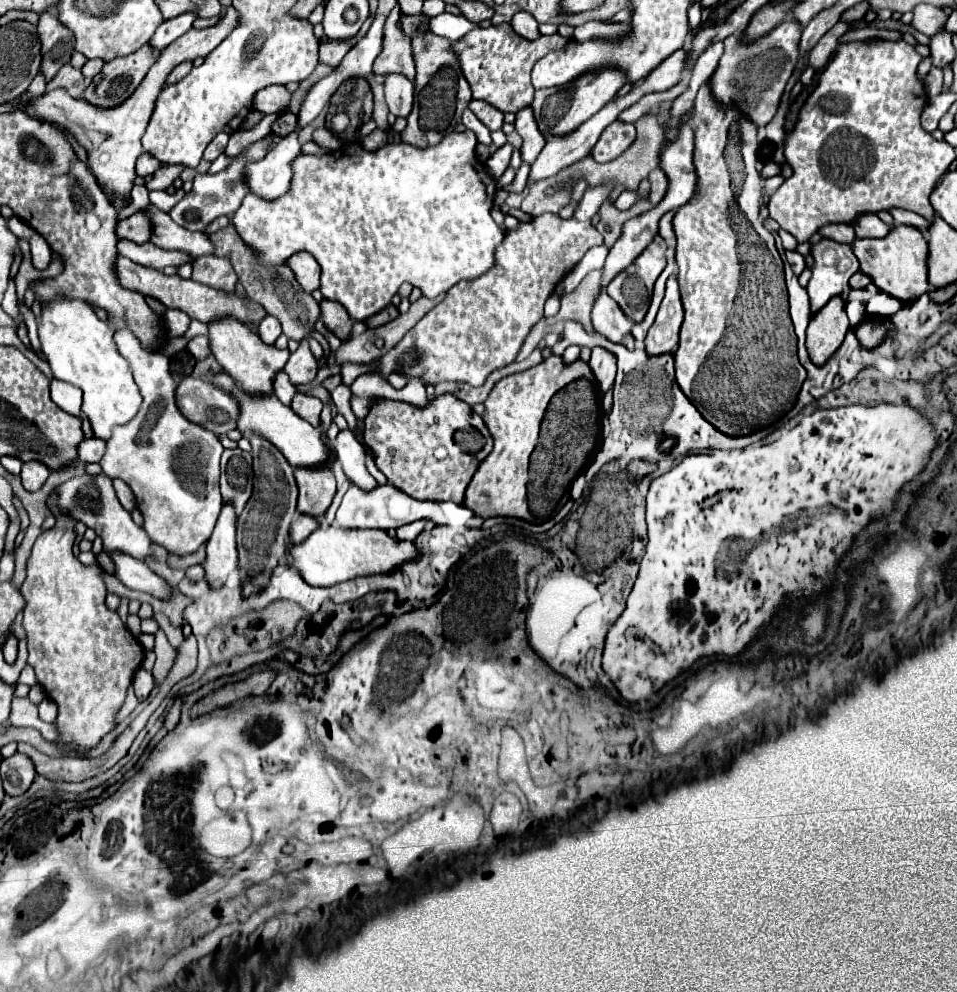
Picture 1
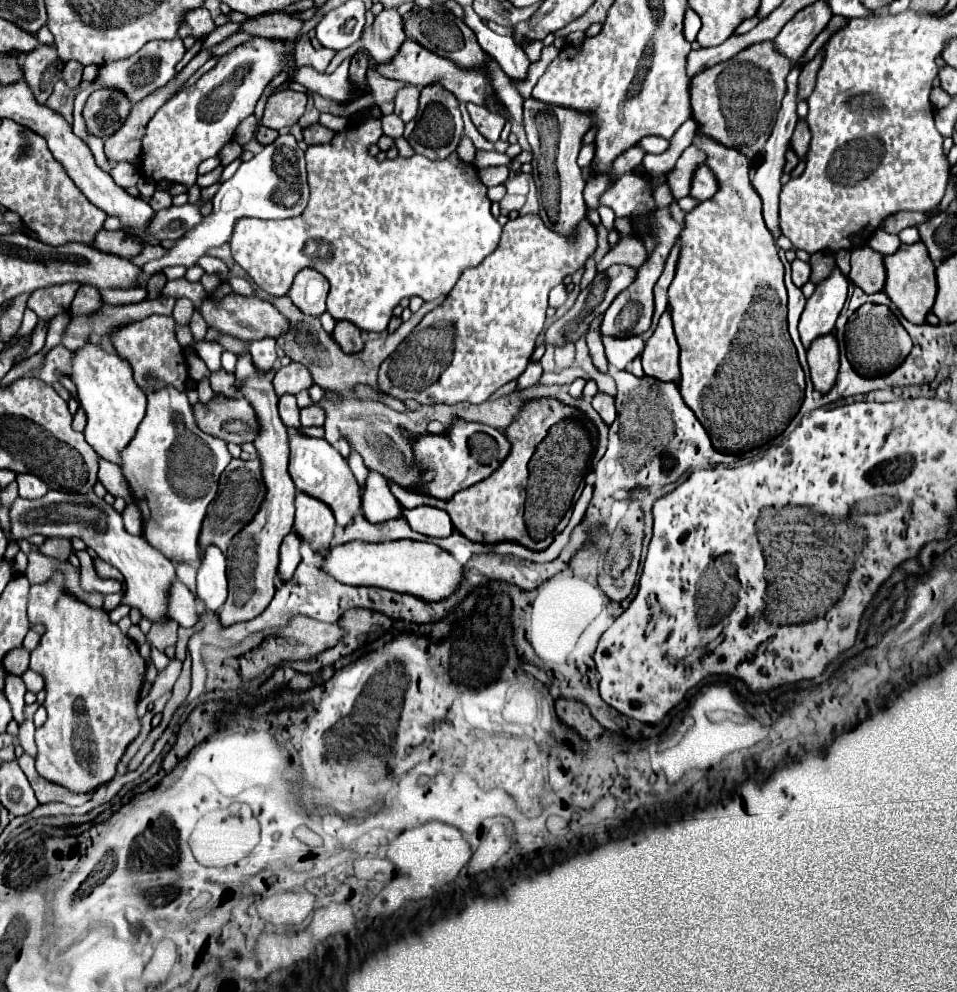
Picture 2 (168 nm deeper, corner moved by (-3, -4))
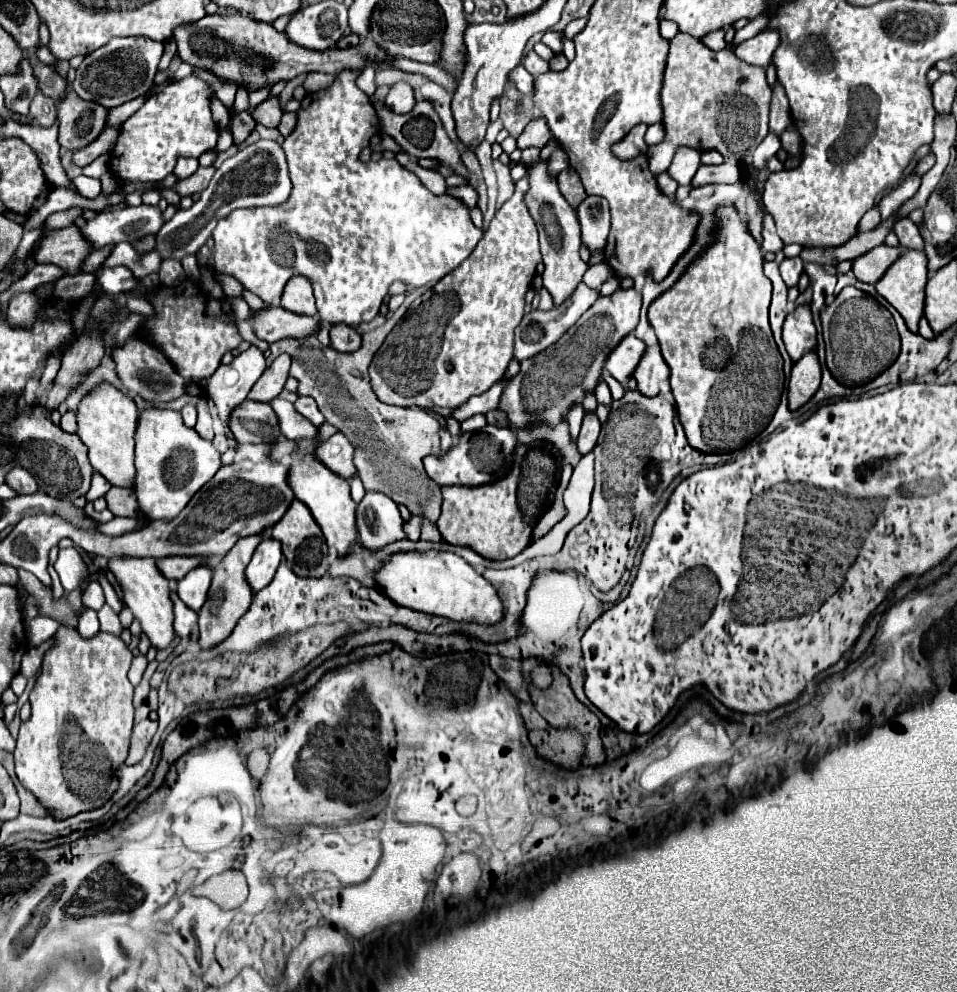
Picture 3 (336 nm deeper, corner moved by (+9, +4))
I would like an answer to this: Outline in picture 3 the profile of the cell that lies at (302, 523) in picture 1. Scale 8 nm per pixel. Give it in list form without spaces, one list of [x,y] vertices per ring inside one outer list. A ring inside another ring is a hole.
[[[266,537],[256,547],[252,561],[246,567],[246,581],[250,583],[252,593],[258,593],[272,581],[280,561],[282,561],[282,545],[276,539]]]

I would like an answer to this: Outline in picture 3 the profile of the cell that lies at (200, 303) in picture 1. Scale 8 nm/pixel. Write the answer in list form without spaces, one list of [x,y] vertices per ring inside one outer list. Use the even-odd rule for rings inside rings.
[[[270,307],[266,311],[256,311],[250,323],[256,335],[268,343],[276,343],[280,339],[304,339],[308,335],[314,335],[318,329],[316,323],[314,327],[308,327],[300,315],[284,311],[282,307]]]

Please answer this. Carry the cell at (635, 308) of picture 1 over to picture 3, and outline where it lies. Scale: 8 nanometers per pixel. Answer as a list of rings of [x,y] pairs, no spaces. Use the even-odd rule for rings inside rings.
[[[618,289],[610,297],[600,297],[596,303],[546,351],[520,363],[520,371],[512,377],[500,397],[498,409],[506,413],[506,421],[512,429],[526,429],[546,423],[556,427],[568,411],[584,401],[586,393],[594,393],[602,381],[604,359],[618,343],[636,329],[642,297],[636,289]]]

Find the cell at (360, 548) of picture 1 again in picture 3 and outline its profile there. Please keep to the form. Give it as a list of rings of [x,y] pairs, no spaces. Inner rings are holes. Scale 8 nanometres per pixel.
[[[448,551],[396,553],[376,573],[376,581],[394,603],[428,615],[478,625],[496,625],[504,617],[504,605],[500,601],[498,591],[480,573],[476,573],[462,557]]]

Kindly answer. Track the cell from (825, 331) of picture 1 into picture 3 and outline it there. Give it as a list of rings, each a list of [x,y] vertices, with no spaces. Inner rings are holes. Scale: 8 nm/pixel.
[[[814,351],[794,363],[788,383],[788,409],[800,409],[820,387],[820,363]]]

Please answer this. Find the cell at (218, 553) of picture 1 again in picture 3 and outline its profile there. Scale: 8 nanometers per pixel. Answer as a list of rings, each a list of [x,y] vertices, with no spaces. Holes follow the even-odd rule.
[[[198,567],[198,569],[190,571],[190,575],[180,579],[176,593],[182,599],[182,603],[186,603],[186,607],[198,611],[206,601],[210,579],[212,579],[210,567]]]

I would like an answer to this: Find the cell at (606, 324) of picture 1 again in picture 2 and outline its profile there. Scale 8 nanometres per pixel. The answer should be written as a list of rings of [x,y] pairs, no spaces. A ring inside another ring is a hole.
[[[606,337],[604,339],[604,347],[606,347],[606,357],[608,363],[616,369],[626,369],[626,365],[642,353],[644,349],[644,341],[640,337],[624,337],[624,339],[614,339],[614,337]]]

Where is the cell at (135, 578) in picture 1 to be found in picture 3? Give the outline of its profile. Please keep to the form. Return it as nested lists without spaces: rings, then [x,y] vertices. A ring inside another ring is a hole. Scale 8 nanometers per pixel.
[[[172,593],[172,601],[174,601],[174,615],[176,615],[176,619],[174,619],[176,635],[178,635],[180,639],[194,637],[194,623],[196,623],[196,619],[198,619],[198,615],[196,615],[190,607],[186,607],[186,605],[178,599],[176,593]]]

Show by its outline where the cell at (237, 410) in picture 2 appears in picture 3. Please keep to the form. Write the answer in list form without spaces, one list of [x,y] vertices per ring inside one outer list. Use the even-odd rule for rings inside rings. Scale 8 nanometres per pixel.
[[[250,399],[234,409],[230,417],[230,429],[238,443],[262,443],[266,447],[274,445],[282,435],[278,431],[278,415],[270,403],[258,403]]]

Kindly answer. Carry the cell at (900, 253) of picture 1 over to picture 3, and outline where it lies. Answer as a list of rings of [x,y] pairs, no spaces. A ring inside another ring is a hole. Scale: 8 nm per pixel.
[[[908,249],[876,283],[876,291],[902,315],[906,327],[918,333],[918,321],[924,315],[924,287],[928,259],[922,251]]]

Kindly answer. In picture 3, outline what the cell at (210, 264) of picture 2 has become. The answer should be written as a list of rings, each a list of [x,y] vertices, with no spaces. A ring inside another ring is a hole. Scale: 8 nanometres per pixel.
[[[216,273],[216,279],[220,281],[220,285],[224,289],[224,295],[228,295],[228,297],[242,297],[244,287],[238,281],[234,281],[234,277],[226,277],[222,273]]]

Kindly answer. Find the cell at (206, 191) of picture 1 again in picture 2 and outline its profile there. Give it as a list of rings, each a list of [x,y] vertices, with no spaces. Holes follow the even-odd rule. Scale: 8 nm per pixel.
[[[200,199],[198,203],[186,203],[182,207],[172,205],[168,209],[158,211],[152,219],[150,233],[146,239],[142,239],[142,243],[158,245],[162,241],[178,241],[182,235],[186,235],[186,231],[202,223],[204,215],[200,213],[200,209],[204,203],[206,201]]]

